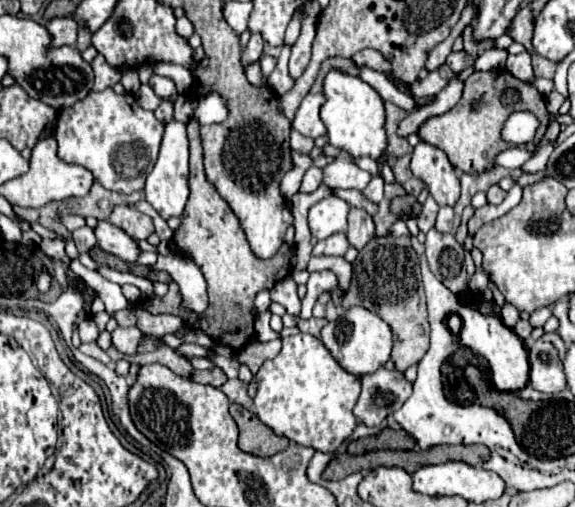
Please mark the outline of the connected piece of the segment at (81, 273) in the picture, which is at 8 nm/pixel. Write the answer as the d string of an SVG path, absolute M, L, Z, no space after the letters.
M71 260L69 266L71 266L71 270L73 270L73 272L75 272L87 286L91 286L91 288L97 292L97 296L105 302L105 308L107 308L109 314L115 314L115 312L127 308L129 302L123 298L121 286L109 284L109 282L103 280L97 272L87 270L79 260Z

